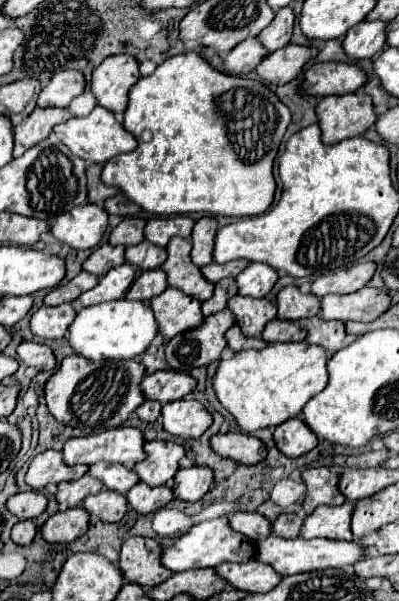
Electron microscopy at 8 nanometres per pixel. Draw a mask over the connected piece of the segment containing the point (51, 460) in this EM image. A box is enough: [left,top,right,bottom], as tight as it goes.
[26,450,88,490]

